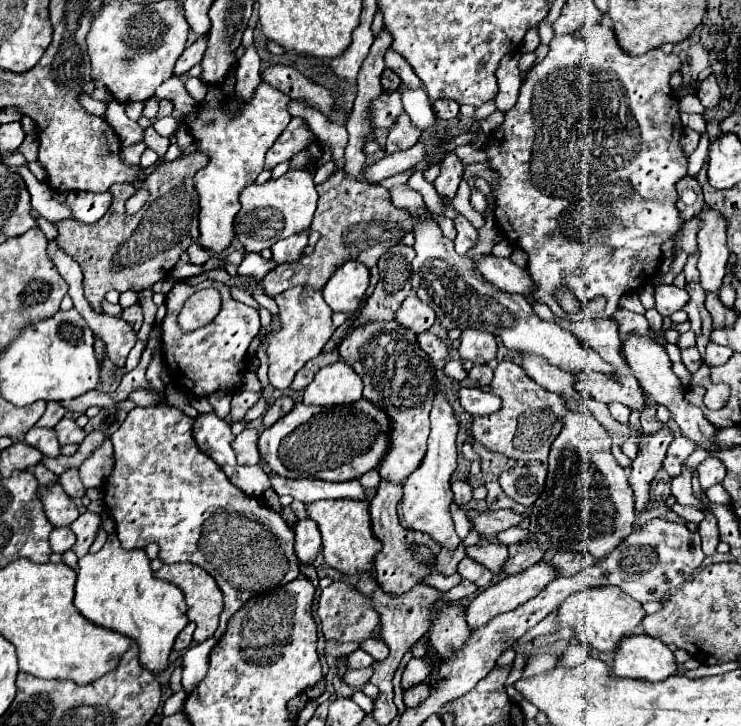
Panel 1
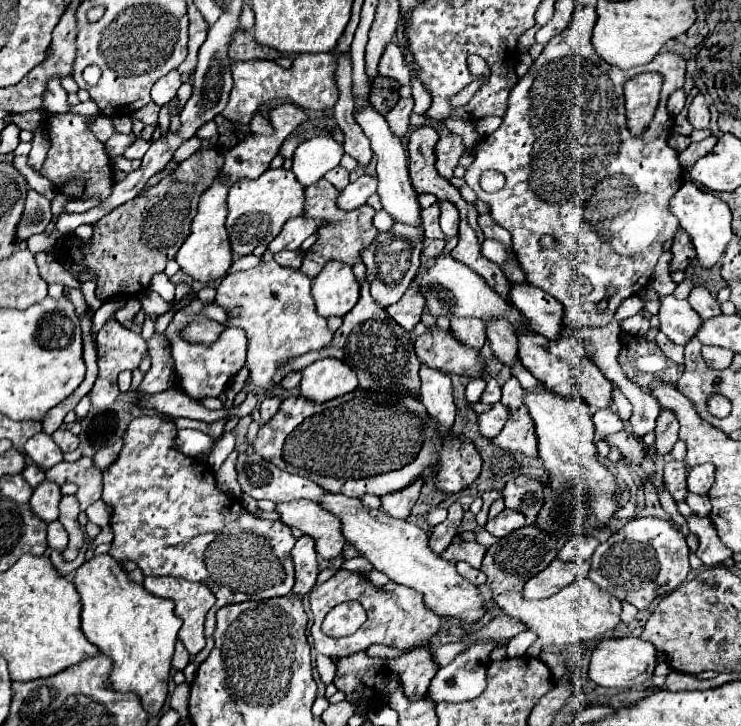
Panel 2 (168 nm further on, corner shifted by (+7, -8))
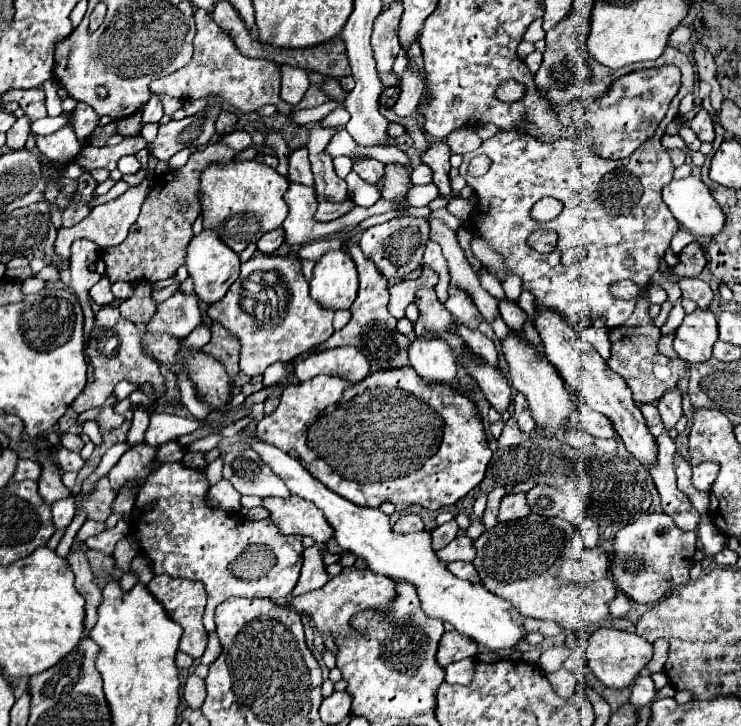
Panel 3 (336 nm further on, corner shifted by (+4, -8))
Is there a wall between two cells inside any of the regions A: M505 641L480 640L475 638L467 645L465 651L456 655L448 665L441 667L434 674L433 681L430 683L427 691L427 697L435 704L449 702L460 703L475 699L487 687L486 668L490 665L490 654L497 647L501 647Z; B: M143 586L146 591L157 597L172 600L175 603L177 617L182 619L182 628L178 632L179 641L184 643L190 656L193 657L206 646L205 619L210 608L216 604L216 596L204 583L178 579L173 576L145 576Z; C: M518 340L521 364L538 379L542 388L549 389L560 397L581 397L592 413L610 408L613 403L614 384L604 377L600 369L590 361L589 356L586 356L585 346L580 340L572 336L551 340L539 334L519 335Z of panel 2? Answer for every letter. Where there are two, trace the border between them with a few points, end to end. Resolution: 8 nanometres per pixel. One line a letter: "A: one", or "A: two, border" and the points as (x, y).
A: one
B: one
C: one

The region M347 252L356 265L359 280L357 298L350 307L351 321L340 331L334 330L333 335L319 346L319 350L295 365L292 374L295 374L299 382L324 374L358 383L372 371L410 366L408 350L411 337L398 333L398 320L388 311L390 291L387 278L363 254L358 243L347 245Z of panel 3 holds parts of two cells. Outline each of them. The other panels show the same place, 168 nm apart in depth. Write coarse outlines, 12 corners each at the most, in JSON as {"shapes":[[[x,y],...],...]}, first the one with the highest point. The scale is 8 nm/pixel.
{"shapes":[[[358,243],[351,321],[319,350],[356,345],[372,371],[410,366],[389,282]],[[356,345],[317,350],[292,369],[299,382],[324,374],[358,383],[370,357]]]}

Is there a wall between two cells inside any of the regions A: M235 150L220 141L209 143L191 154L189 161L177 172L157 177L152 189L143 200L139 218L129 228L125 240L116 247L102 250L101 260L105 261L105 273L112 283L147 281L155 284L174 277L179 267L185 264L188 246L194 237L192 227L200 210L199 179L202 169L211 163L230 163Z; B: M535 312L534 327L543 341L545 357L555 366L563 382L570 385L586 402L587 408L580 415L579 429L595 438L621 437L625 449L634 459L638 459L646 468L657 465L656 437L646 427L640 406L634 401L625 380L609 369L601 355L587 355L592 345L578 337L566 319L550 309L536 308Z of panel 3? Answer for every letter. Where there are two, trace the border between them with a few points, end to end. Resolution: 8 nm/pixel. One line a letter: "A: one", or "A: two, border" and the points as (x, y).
A: one
B: two, border (587, 408), (589, 407), (601, 412), (612, 424), (616, 435)

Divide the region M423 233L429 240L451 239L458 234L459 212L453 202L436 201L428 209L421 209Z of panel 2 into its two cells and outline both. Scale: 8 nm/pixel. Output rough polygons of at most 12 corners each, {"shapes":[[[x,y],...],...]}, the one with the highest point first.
{"shapes":[[[439,200],[421,209],[423,233],[429,240],[445,239],[440,228]],[[439,201],[440,228],[447,239],[458,234],[459,212],[453,202]]]}

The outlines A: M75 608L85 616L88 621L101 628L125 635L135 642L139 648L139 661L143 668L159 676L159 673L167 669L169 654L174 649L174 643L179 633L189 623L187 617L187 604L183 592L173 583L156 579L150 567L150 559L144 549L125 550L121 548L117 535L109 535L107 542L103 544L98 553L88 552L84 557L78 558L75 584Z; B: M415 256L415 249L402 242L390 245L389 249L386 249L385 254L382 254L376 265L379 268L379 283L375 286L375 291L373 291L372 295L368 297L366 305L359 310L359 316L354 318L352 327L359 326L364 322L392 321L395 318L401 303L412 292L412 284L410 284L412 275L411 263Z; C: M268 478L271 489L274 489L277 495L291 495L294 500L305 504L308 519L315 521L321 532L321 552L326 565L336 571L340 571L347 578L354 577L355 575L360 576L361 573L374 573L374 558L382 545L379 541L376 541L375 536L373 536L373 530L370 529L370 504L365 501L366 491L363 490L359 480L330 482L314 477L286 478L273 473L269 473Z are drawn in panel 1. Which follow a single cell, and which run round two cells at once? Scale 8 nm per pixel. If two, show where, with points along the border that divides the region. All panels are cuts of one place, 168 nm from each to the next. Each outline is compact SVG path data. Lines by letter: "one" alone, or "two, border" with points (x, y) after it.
A: one
B: one
C: two, border (364, 500), (351, 498), (317, 499), (305, 504)

